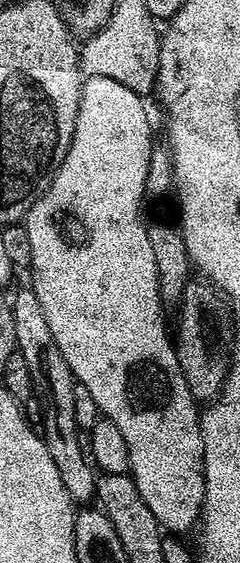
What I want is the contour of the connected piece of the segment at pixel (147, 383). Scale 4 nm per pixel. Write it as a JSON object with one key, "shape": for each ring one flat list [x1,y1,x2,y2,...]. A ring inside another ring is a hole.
{"shape":[[106,76,85,77,84,87,80,93,80,103,78,104,78,120,74,124,74,136,70,140,70,148,66,152,66,156,62,160,62,164,58,168,58,172,52,177,52,182,48,186,46,192,42,192,42,196,32,207,28,215,22,219,22,225,26,228,26,232,30,232,31,255,33,257,30,267,32,279,30,285,34,293,38,296,38,304,42,304,42,312,46,315,46,324,50,324,50,336,54,336,54,344,58,344,58,352,62,352,62,360,66,360,66,364,70,368,73,378,76,379,78,385,82,388,88,389,90,397,93,398,94,404,98,404,101,415,109,418,121,430,122,436,126,440,126,452,130,452,130,464,128,469,131,473,134,484,138,484,138,492,142,492,142,500,146,500,146,508,150,508,150,512,154,512,156,522,163,528,169,535,184,536,184,533,191,528,195,527,201,521,202,511,204,509,204,449,202,448,202,432,200,431,200,416,201,411,198,409,198,403,192,397,190,388,186,384,186,376,180,367,180,361,176,355,176,347,173,339,170,337,170,330,164,327,164,309,165,303,160,296,160,285,158,284,158,268,154,264,154,251,150,249,150,240,148,239,148,227,146,225,146,218,140,215,140,201,145,201,146,195,144,193,144,185,146,184,146,172,150,168,150,156,154,149,152,143,152,122,148,119,148,110,144,107,145,99,141,95,136,94,125,84,120,84,118,80,108,79]]}

